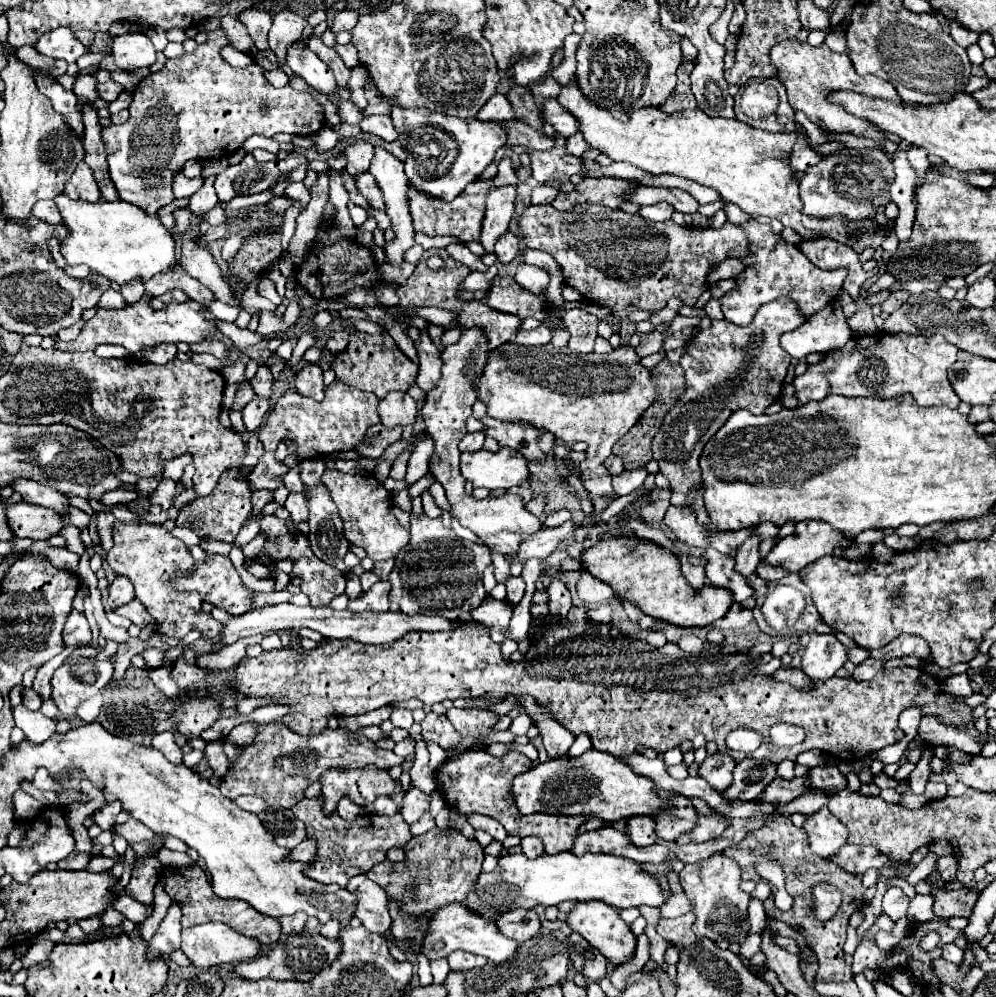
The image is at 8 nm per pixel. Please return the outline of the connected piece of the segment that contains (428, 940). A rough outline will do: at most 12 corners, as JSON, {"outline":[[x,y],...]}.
{"outline":[[438,908],[420,950],[430,960],[464,950],[496,964],[520,944],[464,908]]}

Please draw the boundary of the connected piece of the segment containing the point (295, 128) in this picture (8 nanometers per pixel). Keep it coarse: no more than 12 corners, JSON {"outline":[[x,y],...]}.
{"outline":[[222,28],[102,128],[118,196],[152,218],[188,160],[310,136],[324,106],[232,68]]}

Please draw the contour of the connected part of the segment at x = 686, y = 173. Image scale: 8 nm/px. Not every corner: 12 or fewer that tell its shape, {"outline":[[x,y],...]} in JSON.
{"outline":[[576,78],[558,102],[586,144],[714,188],[752,218],[858,254],[892,230],[802,216],[796,134],[700,108],[622,122]]}

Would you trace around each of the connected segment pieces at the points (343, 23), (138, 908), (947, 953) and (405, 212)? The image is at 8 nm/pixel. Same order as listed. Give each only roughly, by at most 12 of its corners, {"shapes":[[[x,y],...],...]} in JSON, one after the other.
{"shapes":[[[342,10],[334,14],[332,32],[352,30],[358,12]],[[120,894],[112,906],[132,922],[144,922],[152,908]],[[956,944],[942,946],[944,960],[960,964],[964,950]],[[376,148],[370,174],[386,198],[396,238],[386,260],[400,266],[414,246],[404,164]]]}

